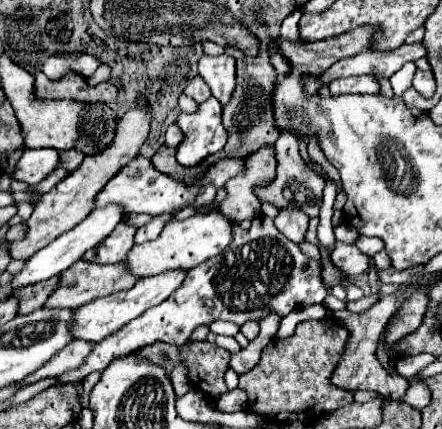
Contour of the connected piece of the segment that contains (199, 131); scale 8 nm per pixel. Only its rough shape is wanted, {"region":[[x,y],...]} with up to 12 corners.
{"region":[[215,96],[177,116],[177,160],[195,166],[227,142]]}

